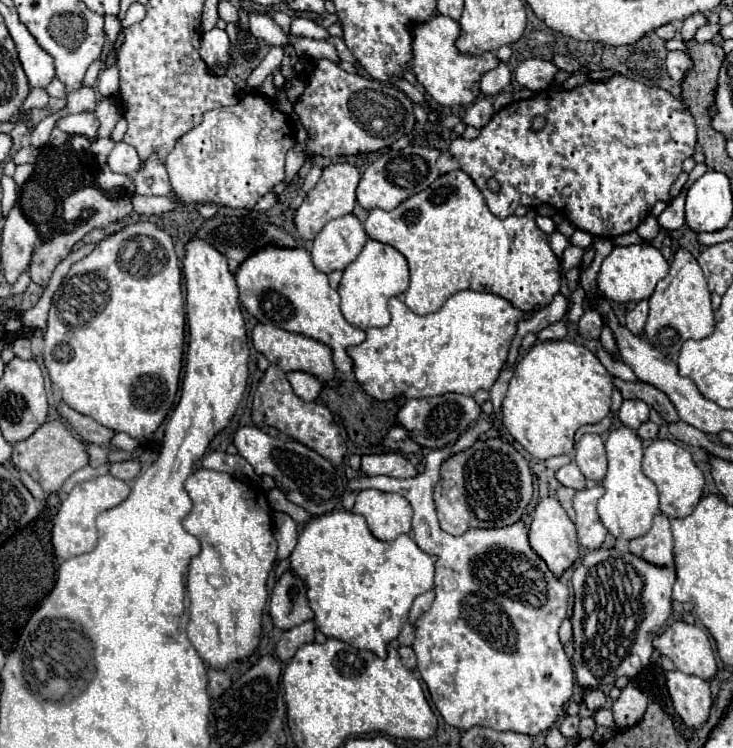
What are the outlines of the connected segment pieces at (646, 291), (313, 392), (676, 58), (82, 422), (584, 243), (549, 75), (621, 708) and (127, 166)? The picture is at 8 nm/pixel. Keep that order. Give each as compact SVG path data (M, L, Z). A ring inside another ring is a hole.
M616 245L612 253L602 261L602 267L598 273L598 289L610 301L618 301L618 303L642 301L642 299L650 299L656 283L664 279L666 275L668 275L668 261L656 247L652 245L628 245L628 247Z
M302 371L288 373L288 381L290 381L294 393L302 401L314 401L318 397L318 393L322 391L322 383L316 377L312 377L310 373L302 373Z
M670 51L668 57L666 57L666 69L668 69L668 75L674 79L674 81L682 81L686 77L688 71L692 71L694 63L692 59L688 57L688 53L684 51Z
M58 403L58 411L60 415L68 421L68 425L86 441L86 443L94 443L94 445L108 445L110 439L116 435L114 429L108 429L104 425L100 425L98 421L94 421L92 417L86 417L78 411L74 411L72 407L68 407L66 403Z
M576 229L571 237L571 244L586 249L592 245L593 236L586 231Z
M526 59L516 69L516 81L522 87L528 87L532 91L544 91L548 85L554 83L554 75L558 73L556 65L546 59Z
M628 683L628 687L622 689L620 697L612 705L616 727L624 729L636 725L636 721L642 719L646 705L648 705L648 697L636 685Z
M124 141L116 143L114 149L110 151L110 155L108 155L108 165L110 165L116 173L126 173L126 175L136 173L136 171L142 167L136 149L134 149L132 145L124 143Z

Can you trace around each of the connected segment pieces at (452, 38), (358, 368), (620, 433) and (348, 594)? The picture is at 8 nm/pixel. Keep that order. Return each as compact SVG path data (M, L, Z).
M434 15L430 21L412 25L414 41L414 59L410 61L412 71L420 85L424 85L426 93L440 105L470 105L480 95L480 79L486 71L498 67L500 59L494 53L486 53L486 57L464 55L456 49L456 39L460 37L460 25L444 15Z
M470 289L452 295L440 311L424 317L412 313L398 297L392 297L388 301L388 309L392 313L392 321L386 327L366 329L364 343L346 349L348 357L354 363L356 381L370 397L376 397L378 401L388 401L394 397L420 399L450 393L450 391L462 395L474 395L478 389L490 391L506 361L510 341L516 335L516 323L524 317L530 317L530 313L518 311L506 299L494 293L486 293L486 291L478 293Z
M618 427L610 433L606 441L608 453L608 473L604 477L604 497L598 501L598 515L606 531L616 539L632 541L644 537L652 527L652 519L658 513L658 489L642 471L642 441L636 431L628 427Z
M344 509L312 517L302 527L298 545L290 555L290 569L308 585L308 599L316 627L326 637L346 641L356 649L368 649L380 659L386 657L386 645L398 637L402 625L408 621L412 601L434 589L434 563L436 557L424 553L410 535L400 535L390 543L380 541L370 533L364 517Z

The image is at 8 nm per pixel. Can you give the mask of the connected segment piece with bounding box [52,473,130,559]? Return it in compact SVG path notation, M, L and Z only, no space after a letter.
M110 473L90 479L90 481L84 481L84 483L78 483L68 493L68 497L62 501L62 505L56 513L56 519L54 519L52 545L54 545L58 559L70 559L70 557L92 551L96 547L96 517L102 511L120 505L128 497L128 493L130 493L128 483L112 477Z

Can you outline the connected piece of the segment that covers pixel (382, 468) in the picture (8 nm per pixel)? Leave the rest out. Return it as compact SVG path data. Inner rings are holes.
M382 453L382 455L364 455L362 457L362 473L372 475L388 475L388 477L414 477L416 467L400 453Z

